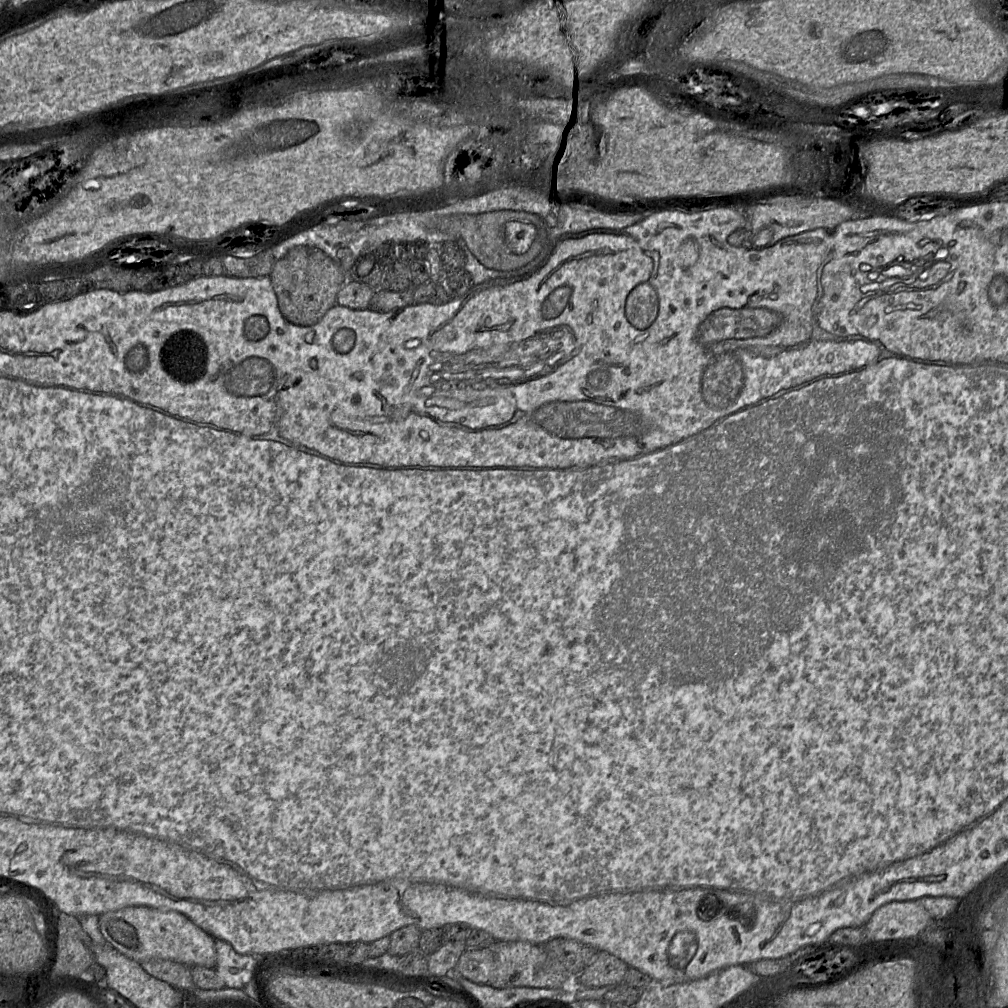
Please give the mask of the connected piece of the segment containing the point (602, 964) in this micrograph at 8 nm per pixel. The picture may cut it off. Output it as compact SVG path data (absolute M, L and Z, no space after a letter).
M598 952L595 959L579 974L578 981L589 988L615 986L624 982L629 966L608 952Z

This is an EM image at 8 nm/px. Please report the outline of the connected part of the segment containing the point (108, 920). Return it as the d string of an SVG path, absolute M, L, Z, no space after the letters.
M129 906L100 915L99 927L108 945L138 963L151 959L165 959L188 967L216 966L215 939L179 912Z

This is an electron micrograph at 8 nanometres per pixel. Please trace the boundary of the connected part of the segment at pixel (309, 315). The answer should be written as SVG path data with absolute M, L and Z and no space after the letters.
M296 246L277 260L269 275L279 309L290 323L299 326L317 324L337 305L337 295L346 282L341 267L321 249L314 246Z

